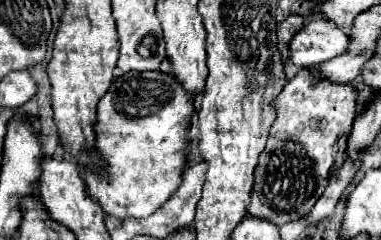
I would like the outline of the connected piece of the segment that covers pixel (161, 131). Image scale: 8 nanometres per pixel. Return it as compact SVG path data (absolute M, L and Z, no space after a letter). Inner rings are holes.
M147 70L147 72L127 72L127 74L123 74L121 78L115 78L113 80L113 84L111 84L111 88L107 90L107 94L99 100L99 114L97 114L97 126L95 126L95 132L97 132L97 150L99 150L99 154L109 162L109 176L111 176L111 182L95 182L95 174L91 174L91 172L87 172L87 192L89 192L89 196L93 196L93 198L97 198L99 200L99 204L101 204L101 208L103 208L103 212L105 214L109 214L109 216L119 216L119 218L125 218L125 216L133 216L133 218L147 218L147 216L151 216L153 212L157 212L159 208L161 208L161 204L163 204L163 200L169 200L175 192L177 192L177 188L179 188L179 184L181 184L181 180L183 180L183 172L187 170L187 166L189 166L189 152L191 152L191 138L189 138L189 132L191 132L191 120L193 120L193 114L195 114L195 104L193 104L193 100L195 100L195 96L191 96L185 88L183 88L183 84L179 84L179 80L175 80L175 76L169 72L169 74L165 74L165 72L161 72L161 70Z

